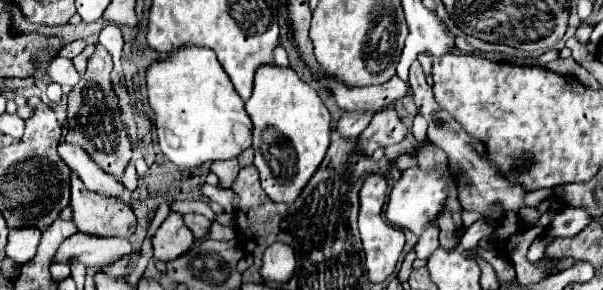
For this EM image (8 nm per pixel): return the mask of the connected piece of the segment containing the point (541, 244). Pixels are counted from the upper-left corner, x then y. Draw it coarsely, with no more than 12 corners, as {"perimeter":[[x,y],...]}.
{"perimeter":[[549,234],[537,238],[529,247],[527,259],[541,260],[548,242]]}

